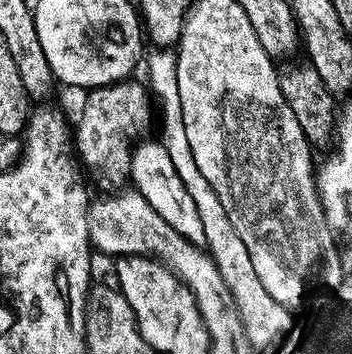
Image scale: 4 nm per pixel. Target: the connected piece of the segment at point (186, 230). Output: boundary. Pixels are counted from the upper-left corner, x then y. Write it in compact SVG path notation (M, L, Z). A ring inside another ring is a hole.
M157 138L147 139L142 139L132 149L129 174L132 187L139 194L143 194L143 198L147 198L155 214L159 214L159 218L163 218L163 222L167 222L171 230L183 234L183 238L187 238L193 244L204 245L203 221L199 218L195 198L187 194L187 186L183 186L183 178L179 178L179 170L175 170L175 166L171 163L171 154L167 154L165 145Z

